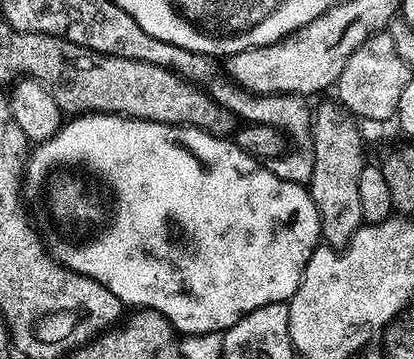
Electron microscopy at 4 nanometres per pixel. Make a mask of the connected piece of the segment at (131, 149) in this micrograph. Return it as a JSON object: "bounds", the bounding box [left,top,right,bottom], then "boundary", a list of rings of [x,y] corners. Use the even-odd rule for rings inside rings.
{"bounds":[25,115,321,336],"boundary":[[[81,115],[68,118],[56,135],[30,152],[25,172],[25,195],[33,211],[35,206],[36,213],[47,219],[45,246],[58,263],[105,285],[105,289],[124,305],[161,313],[176,332],[184,336],[228,331],[241,321],[241,317],[253,313],[253,309],[261,309],[261,305],[270,303],[287,303],[293,293],[297,293],[305,265],[321,243],[319,214],[310,190],[294,178],[283,178],[282,174],[269,173],[266,165],[249,157],[249,153],[241,150],[230,138],[210,135],[196,127],[170,127],[164,123],[126,119],[123,115]]]}

